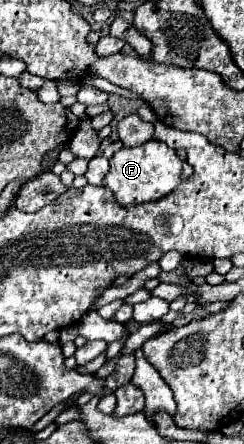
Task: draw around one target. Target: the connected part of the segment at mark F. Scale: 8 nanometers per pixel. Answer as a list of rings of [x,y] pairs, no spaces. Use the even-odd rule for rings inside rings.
[[[150,140],[142,146],[118,150],[110,158],[110,172],[104,178],[104,186],[114,192],[118,202],[128,206],[128,204],[160,200],[162,196],[170,194],[174,190],[174,186],[184,182],[190,174],[192,174],[192,166],[186,160],[180,160],[176,150],[168,148],[164,142]],[[182,172],[184,172],[184,178],[182,178]]]

